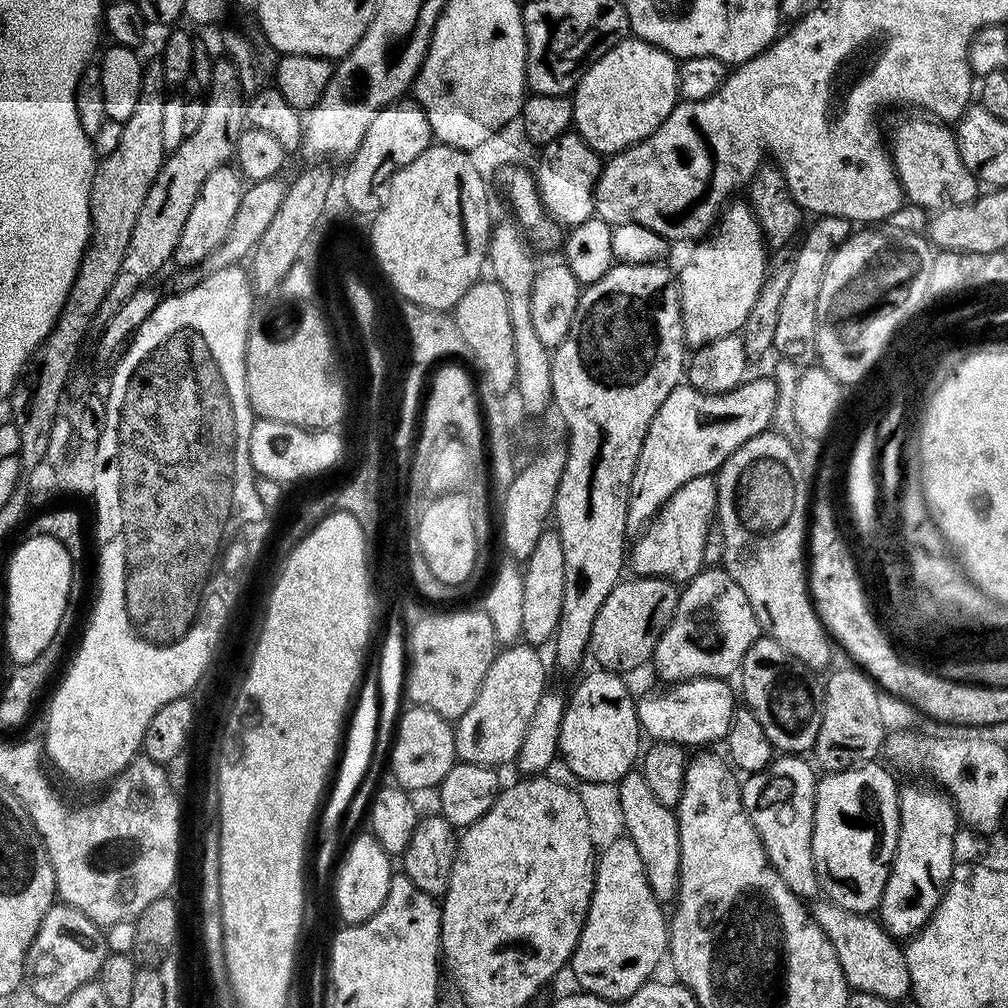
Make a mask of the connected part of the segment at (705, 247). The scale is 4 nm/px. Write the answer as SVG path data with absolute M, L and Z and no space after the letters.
M735 203L723 209L714 231L693 247L697 248L681 266L680 276L678 272L684 343L692 350L714 342L714 338L735 336L743 329L770 266L760 223L747 203Z

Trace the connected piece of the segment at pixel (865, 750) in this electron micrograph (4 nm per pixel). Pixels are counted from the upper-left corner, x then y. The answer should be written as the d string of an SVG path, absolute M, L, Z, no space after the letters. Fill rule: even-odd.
M847 667L838 669L824 684L822 726L818 726L818 738L810 753L815 767L824 774L873 763L884 747L886 729L884 712L880 709L882 693L859 668Z

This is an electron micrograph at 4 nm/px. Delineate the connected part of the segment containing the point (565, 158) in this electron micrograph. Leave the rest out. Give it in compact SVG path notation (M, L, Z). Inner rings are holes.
M572 130L563 132L558 138L554 138L554 142L543 145L539 152L540 161L537 162L536 168L534 167L534 175L536 189L540 191L540 201L544 204L548 215L556 221L557 225L565 229L573 228L589 220L596 211L596 183L602 167L601 153L596 152Z

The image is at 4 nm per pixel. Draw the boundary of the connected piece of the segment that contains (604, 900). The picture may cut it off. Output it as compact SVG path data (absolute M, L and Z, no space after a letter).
M623 835L618 840L611 843L606 849L599 851L596 861L596 872L595 872L595 884L594 890L591 896L591 905L588 908L587 918L584 922L583 930L580 932L579 942L576 943L576 949L572 953L572 959L570 961L570 972L572 972L580 984L578 985L583 991L591 993L593 996L601 997L603 1000L609 1000L613 1004L619 1003L621 1000L633 996L648 980L654 975L654 970L657 968L658 963L661 962L662 958L665 959L668 951L668 938L670 935L670 926L668 923L667 915L662 912L663 905L654 894L646 876L644 864L640 859L640 853L636 850L633 842Z

